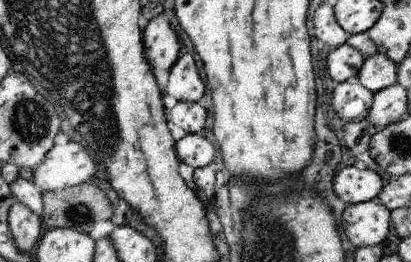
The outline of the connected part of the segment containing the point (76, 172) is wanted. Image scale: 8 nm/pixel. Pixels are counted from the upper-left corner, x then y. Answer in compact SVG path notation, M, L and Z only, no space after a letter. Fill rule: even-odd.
M70 141L65 145L56 145L46 154L44 162L33 170L32 182L44 194L90 181L94 172L94 160L82 146Z

